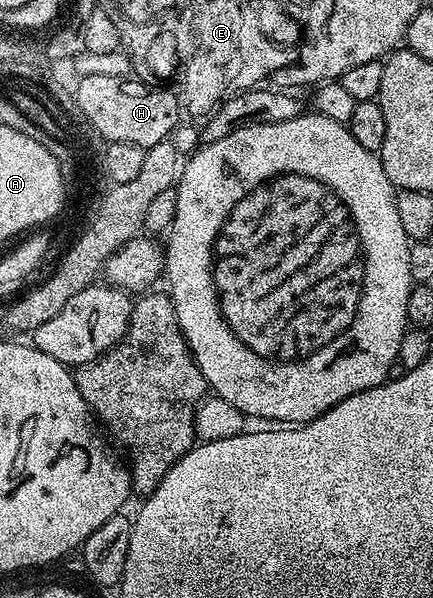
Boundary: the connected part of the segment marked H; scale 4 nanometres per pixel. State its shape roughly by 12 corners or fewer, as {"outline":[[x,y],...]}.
{"outline":[[89,74],[76,102],[96,137],[145,150],[181,117],[174,92]]}

